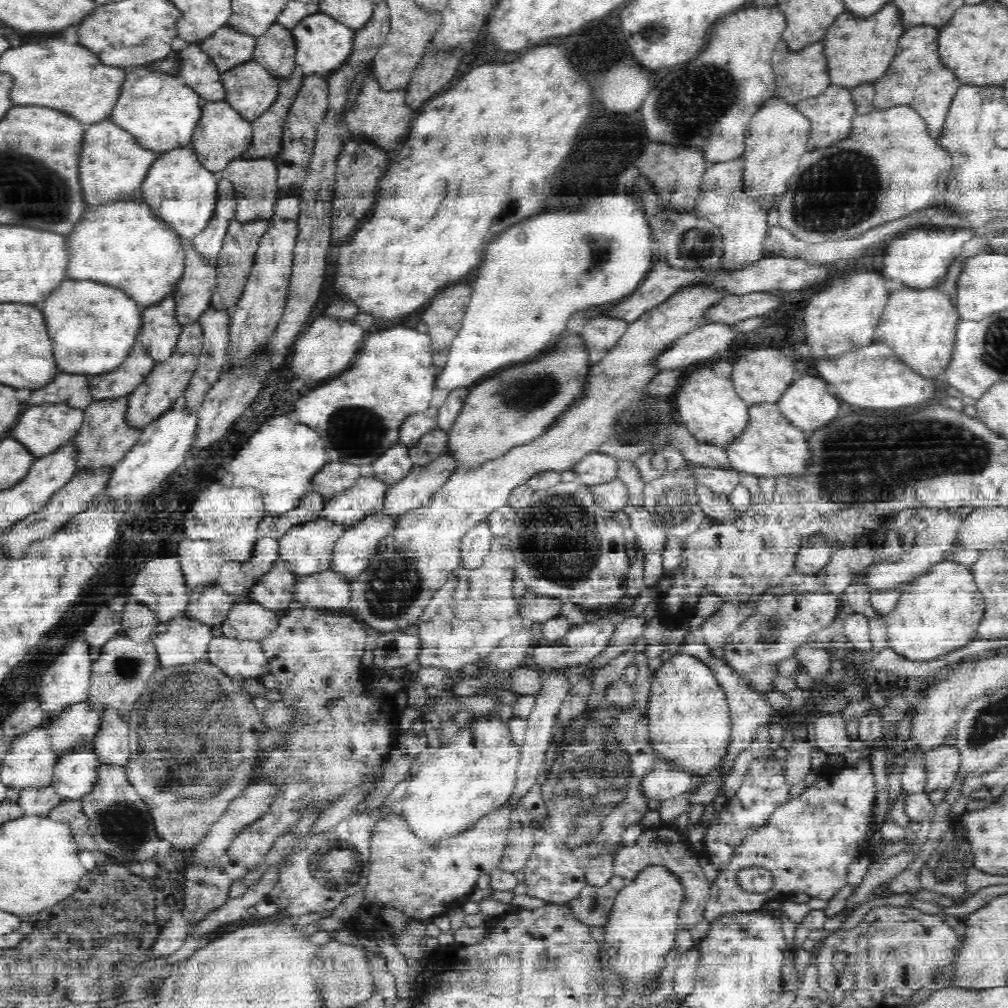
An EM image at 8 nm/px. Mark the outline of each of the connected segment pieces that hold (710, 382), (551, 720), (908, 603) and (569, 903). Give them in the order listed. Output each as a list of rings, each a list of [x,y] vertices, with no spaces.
[[[698,369],[687,376],[676,394],[676,404],[685,427],[693,437],[698,442],[720,448],[732,446],[750,424],[750,404],[738,395],[731,379],[718,376],[709,369]]]
[[[547,674],[544,678],[544,689],[536,695],[536,704],[532,709],[532,712],[528,716],[528,724],[526,725],[526,730],[524,732],[523,745],[521,746],[521,759],[519,760],[519,765],[517,768],[517,779],[515,782],[515,787],[513,793],[507,802],[507,808],[510,812],[518,810],[518,806],[522,804],[522,800],[528,796],[528,792],[536,786],[538,780],[538,774],[542,774],[544,771],[542,763],[545,760],[544,754],[548,750],[548,746],[552,742],[551,730],[555,723],[555,716],[560,709],[560,704],[562,700],[566,698],[568,694],[569,687],[563,676],[559,674]]]
[[[949,560],[934,564],[926,574],[913,580],[898,604],[884,616],[888,627],[886,645],[911,663],[938,660],[977,639],[985,603],[968,567]]]
[[[616,874],[603,885],[594,885],[586,880],[582,888],[579,888],[579,891],[565,902],[565,905],[582,924],[589,927],[603,926],[616,895],[622,890],[626,881],[624,877]]]

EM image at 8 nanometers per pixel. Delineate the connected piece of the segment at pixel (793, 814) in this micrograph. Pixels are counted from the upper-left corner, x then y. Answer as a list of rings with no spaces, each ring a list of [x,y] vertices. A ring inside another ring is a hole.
[[[862,759],[854,766],[846,766],[842,768],[840,771],[827,771],[825,775],[821,776],[818,780],[816,780],[811,786],[807,787],[801,795],[798,797],[788,799],[786,804],[782,804],[778,808],[774,809],[774,812],[770,814],[769,819],[766,822],[755,829],[754,832],[751,832],[749,835],[746,835],[734,848],[733,855],[730,857],[730,860],[718,869],[718,875],[709,886],[709,897],[705,906],[705,922],[714,923],[718,918],[722,918],[722,916],[726,916],[726,914],[737,914],[737,913],[746,913],[749,911],[755,911],[760,907],[763,907],[764,902],[770,901],[772,898],[776,898],[776,893],[786,893],[786,892],[805,892],[811,897],[816,898],[825,898],[830,899],[838,890],[840,890],[847,883],[847,865],[850,864],[854,859],[865,856],[869,854],[869,849],[866,848],[866,844],[868,842],[868,837],[866,832],[870,830],[870,822],[872,820],[872,806],[875,804],[875,783],[874,777],[870,773],[870,763],[869,760]],[[744,867],[762,867],[767,871],[770,871],[771,878],[773,879],[772,889],[768,889],[764,892],[750,893],[746,890],[742,890],[735,882],[736,874],[740,869]]]

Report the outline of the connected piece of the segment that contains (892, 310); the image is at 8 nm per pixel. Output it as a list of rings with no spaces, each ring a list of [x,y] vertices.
[[[903,287],[887,298],[886,308],[882,312],[882,318],[879,320],[874,338],[878,343],[884,342],[890,345],[898,357],[906,360],[914,370],[935,379],[936,375],[944,373],[949,368],[949,364],[954,358],[958,340],[958,324],[960,324],[961,319],[958,309],[952,304],[952,298],[941,288],[912,289]]]

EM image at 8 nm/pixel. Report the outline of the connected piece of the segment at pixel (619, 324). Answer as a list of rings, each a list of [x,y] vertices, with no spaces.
[[[604,315],[587,320],[581,333],[589,344],[590,363],[595,365],[617,343],[628,323],[626,319]]]

